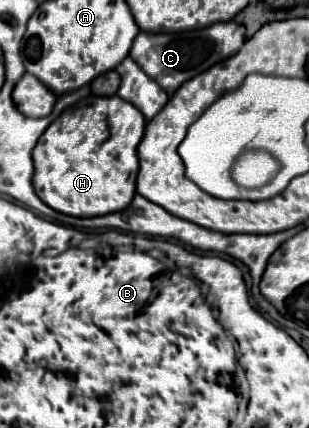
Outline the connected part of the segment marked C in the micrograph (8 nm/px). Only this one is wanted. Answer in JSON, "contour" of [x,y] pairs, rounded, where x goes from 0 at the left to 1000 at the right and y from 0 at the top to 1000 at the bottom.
{"contour":[[[702,51],[689,61],[650,65],[650,70],[612,70],[612,75],[573,75],[573,79],[476,79],[450,75],[417,131],[482,173],[547,224],[566,220],[566,210],[605,192],[612,182],[663,168],[670,159],[696,154],[702,145],[754,131],[780,107],[793,103],[793,61],[767,51]]]}

